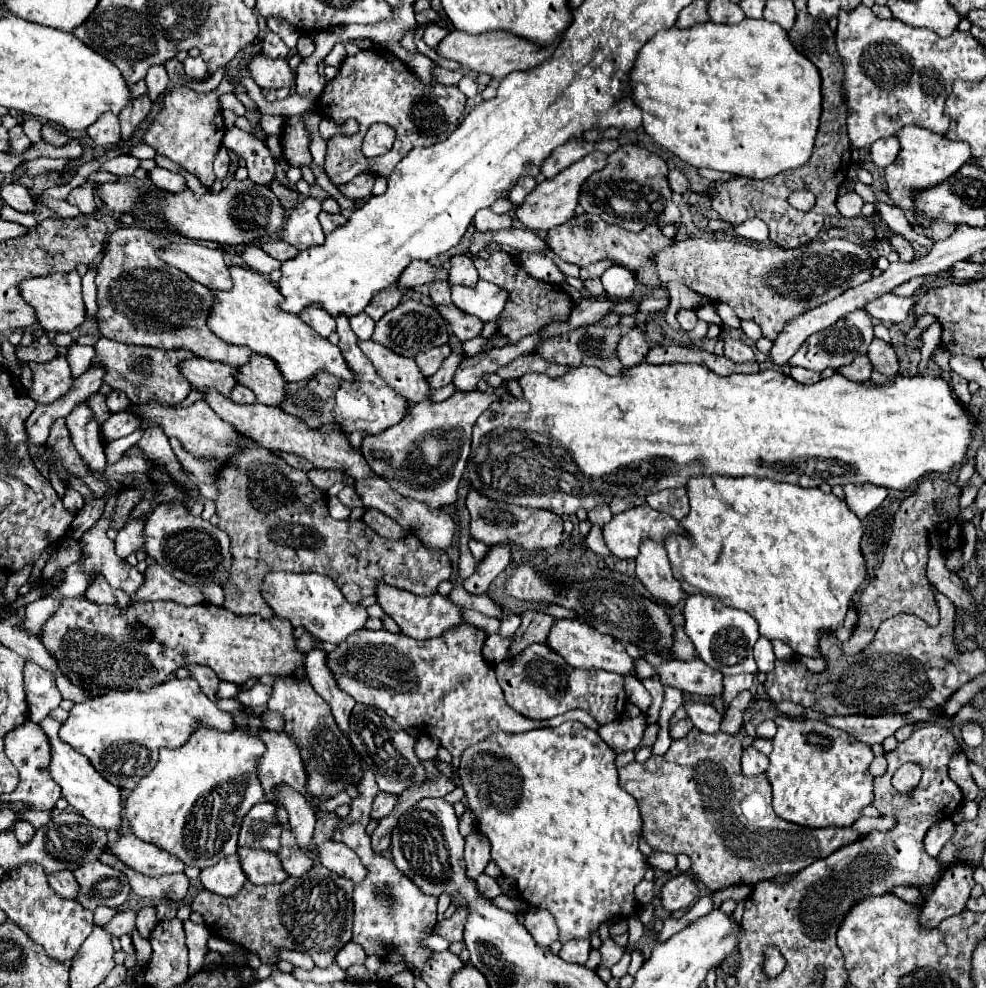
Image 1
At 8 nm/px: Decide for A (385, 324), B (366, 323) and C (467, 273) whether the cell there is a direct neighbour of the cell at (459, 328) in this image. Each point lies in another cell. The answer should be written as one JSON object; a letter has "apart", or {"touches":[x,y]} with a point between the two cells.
{"A":{"touches":[442,318]},"B":"apart","C":"apart"}

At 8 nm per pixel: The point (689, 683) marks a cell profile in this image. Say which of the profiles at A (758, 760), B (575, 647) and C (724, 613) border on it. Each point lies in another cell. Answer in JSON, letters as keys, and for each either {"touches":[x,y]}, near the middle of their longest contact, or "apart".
{"A":"apart","B":{"touches":[633,666]},"C":{"touches":[710,666]}}

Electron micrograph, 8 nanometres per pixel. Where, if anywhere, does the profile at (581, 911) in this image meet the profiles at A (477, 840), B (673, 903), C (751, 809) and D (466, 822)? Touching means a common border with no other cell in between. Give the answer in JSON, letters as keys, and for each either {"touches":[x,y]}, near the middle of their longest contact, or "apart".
{"A":{"touches":[488,841]},"B":"apart","C":{"touches":[635,801]},"D":{"touches":[473,817]}}

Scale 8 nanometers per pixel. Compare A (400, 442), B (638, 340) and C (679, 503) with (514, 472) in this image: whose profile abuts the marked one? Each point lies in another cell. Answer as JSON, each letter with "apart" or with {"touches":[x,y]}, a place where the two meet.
{"A":{"touches":[471,433]},"B":{"touches":[634,365]},"C":{"touches":[665,488]}}

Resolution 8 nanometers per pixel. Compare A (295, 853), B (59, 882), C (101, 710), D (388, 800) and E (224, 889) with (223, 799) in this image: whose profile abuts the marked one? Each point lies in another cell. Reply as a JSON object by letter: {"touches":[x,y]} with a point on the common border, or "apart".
{"A":"apart","B":"apart","C":{"touches":[186,743]},"D":"apart","E":{"touches":[219,860]}}

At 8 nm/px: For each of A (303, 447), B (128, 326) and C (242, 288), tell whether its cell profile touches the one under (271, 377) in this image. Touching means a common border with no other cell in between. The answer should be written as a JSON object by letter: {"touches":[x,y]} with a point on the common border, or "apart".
{"A":{"touches":[266,404]},"B":{"touches":[245,362]},"C":{"touches":[274,364]}}

